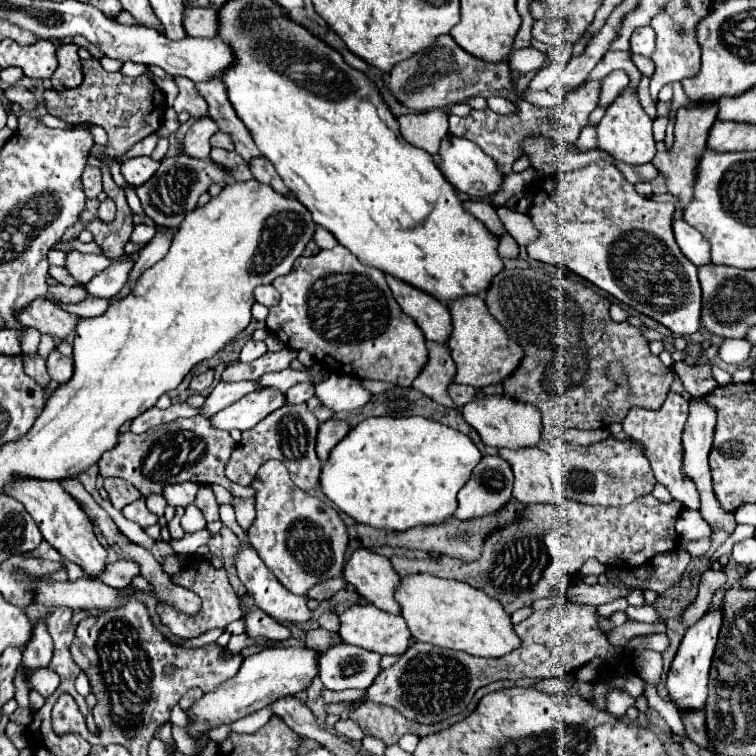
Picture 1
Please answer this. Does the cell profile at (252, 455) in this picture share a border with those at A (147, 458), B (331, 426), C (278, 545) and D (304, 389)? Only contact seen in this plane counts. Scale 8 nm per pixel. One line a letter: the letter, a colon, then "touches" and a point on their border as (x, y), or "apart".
A: touches (227, 476)
B: touches (315, 446)
C: touches (288, 472)
D: touches (295, 404)

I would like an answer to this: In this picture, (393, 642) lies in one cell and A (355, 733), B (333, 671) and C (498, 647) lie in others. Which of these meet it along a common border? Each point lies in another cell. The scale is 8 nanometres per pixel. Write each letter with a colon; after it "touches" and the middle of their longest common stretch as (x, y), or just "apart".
A: apart
B: touches (363, 647)
C: touches (407, 627)

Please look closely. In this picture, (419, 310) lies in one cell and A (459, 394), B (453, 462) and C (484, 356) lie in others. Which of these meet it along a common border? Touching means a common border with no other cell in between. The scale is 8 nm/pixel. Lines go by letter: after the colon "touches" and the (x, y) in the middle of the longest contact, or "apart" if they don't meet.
A: apart
B: apart
C: touches (451, 322)

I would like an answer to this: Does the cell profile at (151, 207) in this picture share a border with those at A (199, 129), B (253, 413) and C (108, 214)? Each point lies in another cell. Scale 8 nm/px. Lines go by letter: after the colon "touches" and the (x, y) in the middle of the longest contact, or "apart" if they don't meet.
A: touches (195, 156)
B: apart
C: apart

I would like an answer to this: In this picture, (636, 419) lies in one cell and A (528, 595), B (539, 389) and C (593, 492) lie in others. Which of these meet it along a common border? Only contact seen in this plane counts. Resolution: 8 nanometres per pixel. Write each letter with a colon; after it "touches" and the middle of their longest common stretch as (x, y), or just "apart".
A: touches (679, 501)
B: touches (645, 408)
C: touches (644, 456)

